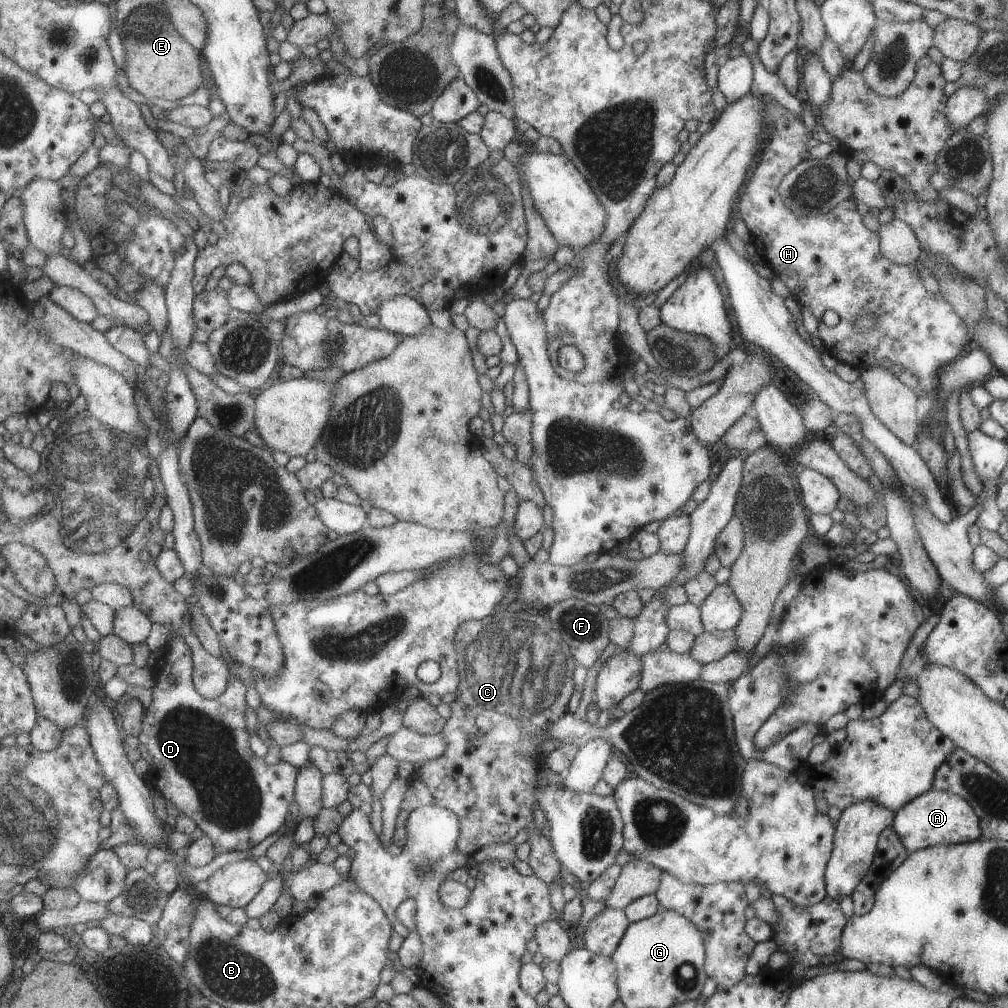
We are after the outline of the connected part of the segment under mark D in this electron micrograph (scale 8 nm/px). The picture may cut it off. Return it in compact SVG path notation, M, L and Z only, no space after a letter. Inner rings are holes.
M172 636L170 643L163 652L163 656L159 658L160 664L157 664L150 673L150 678L153 680L152 688L152 702L150 706L145 710L145 720L143 720L143 732L137 736L140 741L137 748L142 754L142 758L148 762L149 769L145 774L145 779L149 781L149 785L160 792L160 795L165 799L171 801L175 807L181 810L181 815L184 814L188 818L194 819L199 824L200 832L206 833L210 838L213 838L215 846L217 846L217 852L244 852L249 851L251 848L255 848L257 844L261 844L267 836L271 836L273 832L277 832L281 826L286 822L289 815L289 808L291 808L291 802L296 798L297 778L299 775L299 769L295 768L293 764L288 764L283 760L277 765L269 765L265 760L255 752L253 752L250 745L250 732L247 729L247 718L245 712L249 707L247 696L248 688L243 684L243 680L235 674L230 676L230 684L227 691L219 698L208 698L202 696L196 688L194 682L194 660L193 650L188 646L188 643L181 637Z

